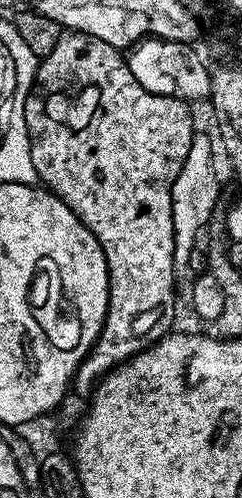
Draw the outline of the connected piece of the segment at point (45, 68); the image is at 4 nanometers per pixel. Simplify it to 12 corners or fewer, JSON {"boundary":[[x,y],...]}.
{"boundary":[[84,32],[39,62],[35,175],[103,247],[90,397],[172,331],[191,108]]}

